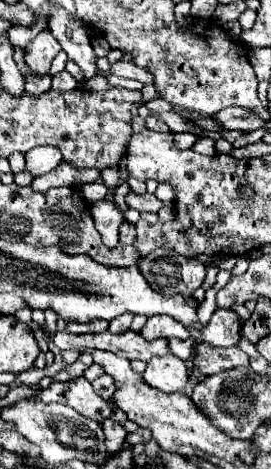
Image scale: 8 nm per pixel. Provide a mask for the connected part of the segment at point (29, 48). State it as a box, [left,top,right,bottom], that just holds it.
[25,28,61,73]

